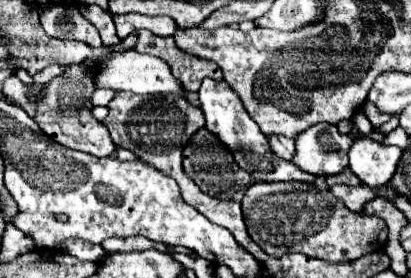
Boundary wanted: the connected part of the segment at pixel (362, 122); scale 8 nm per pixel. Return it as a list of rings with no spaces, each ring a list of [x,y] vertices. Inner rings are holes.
[[[363,111],[355,113],[355,117],[351,117],[351,121],[359,129],[359,133],[363,133],[363,135],[373,135],[375,133],[375,127],[371,125],[371,121],[367,119],[367,115]]]

